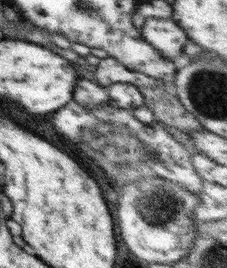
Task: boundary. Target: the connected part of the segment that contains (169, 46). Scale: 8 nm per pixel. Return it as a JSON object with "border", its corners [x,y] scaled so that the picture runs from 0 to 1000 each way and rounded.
{"border":[[[648,67],[617,112],[639,153],[696,183],[722,216],[762,231],[806,198],[828,149],[815,112],[758,67]]]}

